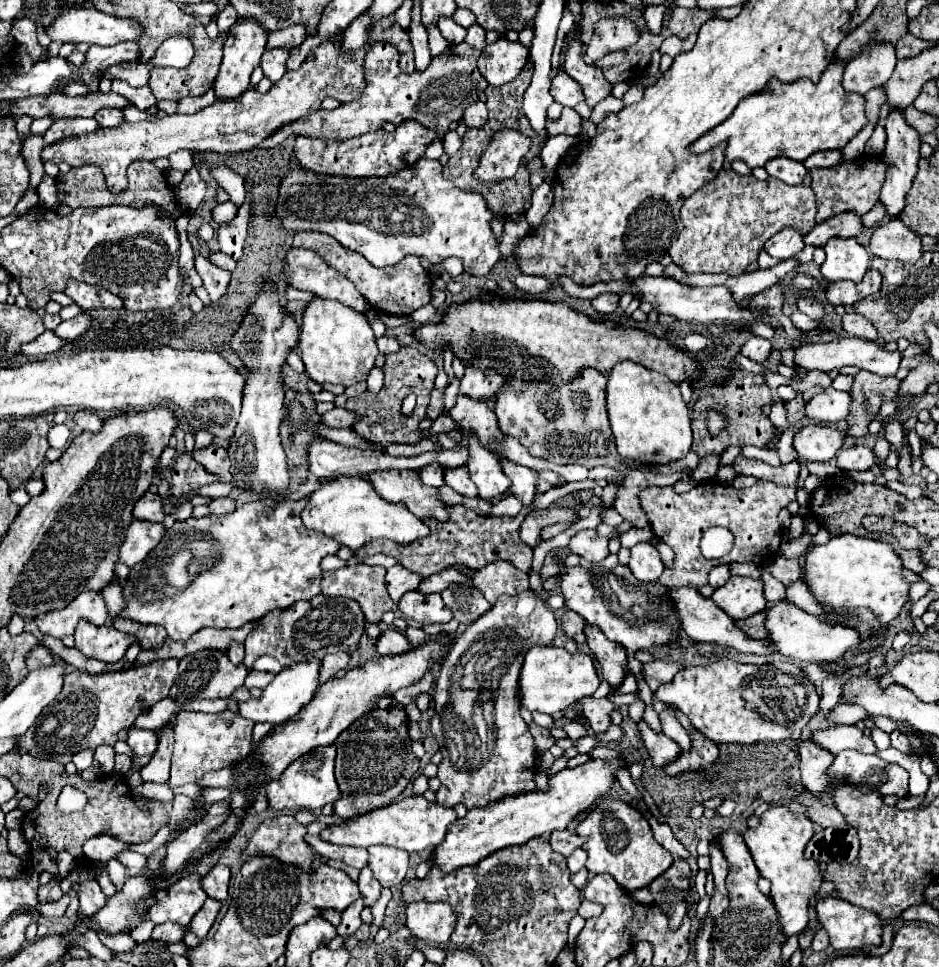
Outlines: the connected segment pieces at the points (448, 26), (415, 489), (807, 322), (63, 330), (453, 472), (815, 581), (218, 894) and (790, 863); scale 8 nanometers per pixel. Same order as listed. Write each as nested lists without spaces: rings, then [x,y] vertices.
[[[440,18],[438,22],[436,22],[436,28],[440,30],[440,34],[448,40],[448,44],[460,44],[462,40],[464,40],[464,36],[466,36],[466,28],[462,28],[462,26],[458,26],[452,18]]]
[[[384,470],[370,476],[376,492],[388,502],[404,502],[408,510],[420,518],[434,518],[438,522],[450,520],[448,504],[438,498],[438,488],[422,484],[418,472],[412,470]]]
[[[798,310],[792,314],[792,322],[794,322],[794,326],[800,328],[802,332],[810,332],[810,330],[816,330],[820,326],[818,320],[810,320],[808,316],[804,316],[804,314],[798,312]]]
[[[82,312],[80,316],[76,316],[76,318],[68,320],[68,322],[62,322],[62,324],[54,330],[54,334],[56,334],[58,338],[62,338],[62,340],[74,340],[74,338],[78,338],[80,334],[84,334],[88,326],[90,326],[90,316],[88,316],[86,312]]]
[[[460,466],[460,468],[450,468],[444,470],[444,480],[450,488],[454,488],[458,494],[462,496],[476,496],[476,486],[472,484],[470,476],[468,476],[468,468]]]
[[[854,534],[834,536],[824,546],[812,546],[806,554],[804,582],[820,604],[834,608],[870,608],[884,624],[900,616],[910,592],[910,584],[902,578],[902,560],[892,544]]]
[[[216,864],[202,882],[204,882],[204,890],[210,898],[226,900],[228,884],[230,884],[230,868],[224,864]]]
[[[770,808],[762,816],[758,828],[748,828],[744,842],[760,870],[760,874],[772,882],[772,898],[780,914],[782,932],[786,936],[798,934],[808,926],[808,902],[822,884],[820,866],[816,860],[804,856],[804,848],[814,834],[814,824],[804,814],[794,814],[788,808]]]

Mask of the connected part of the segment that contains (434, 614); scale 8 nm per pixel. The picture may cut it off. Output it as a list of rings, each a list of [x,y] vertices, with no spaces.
[[[406,592],[400,602],[398,602],[398,610],[426,626],[426,624],[436,624],[436,622],[450,622],[452,620],[452,612],[444,606],[440,594],[422,594],[422,592]]]

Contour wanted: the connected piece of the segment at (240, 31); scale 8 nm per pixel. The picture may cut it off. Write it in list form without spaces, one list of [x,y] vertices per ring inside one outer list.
[[[240,18],[232,28],[230,36],[224,44],[224,58],[220,64],[220,72],[214,80],[214,94],[218,100],[236,100],[242,92],[248,90],[250,84],[250,74],[254,68],[260,66],[260,56],[264,54],[264,46],[268,40],[268,32],[250,18]]]

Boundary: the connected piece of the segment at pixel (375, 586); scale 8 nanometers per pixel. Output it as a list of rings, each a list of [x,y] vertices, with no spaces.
[[[366,564],[330,570],[324,572],[322,578],[322,594],[330,598],[344,596],[356,600],[364,612],[364,618],[378,624],[382,620],[382,614],[394,606],[392,598],[386,592],[384,576],[386,568]]]

